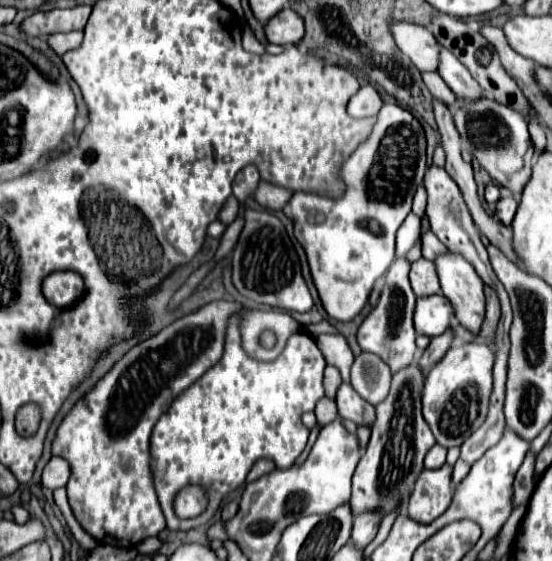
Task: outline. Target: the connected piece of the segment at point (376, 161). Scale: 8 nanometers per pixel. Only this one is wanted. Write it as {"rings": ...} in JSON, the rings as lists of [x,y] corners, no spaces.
{"rings":[[[383,104],[369,138],[339,168],[345,194],[329,198],[317,192],[295,192],[285,206],[283,212],[295,224],[295,238],[307,252],[313,282],[331,318],[353,320],[363,310],[375,280],[391,266],[396,232],[411,212],[415,188],[423,184],[425,170],[421,124],[399,104]]]}

